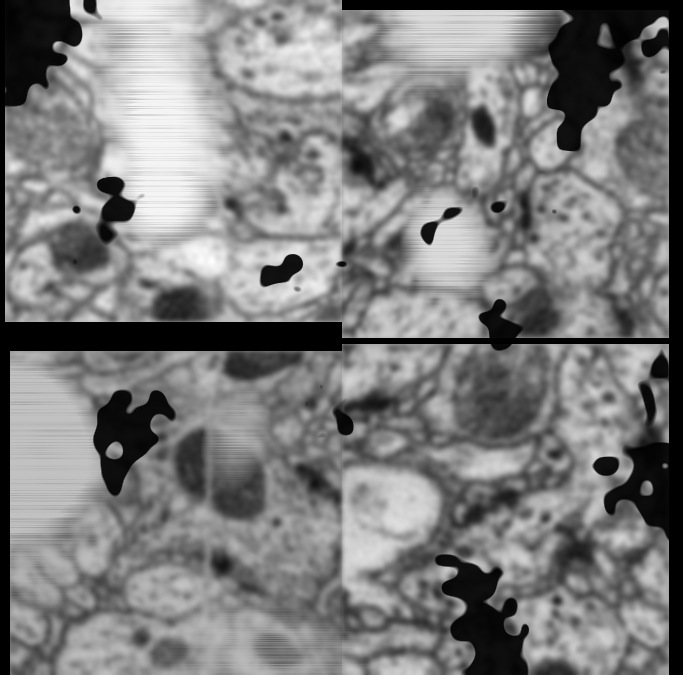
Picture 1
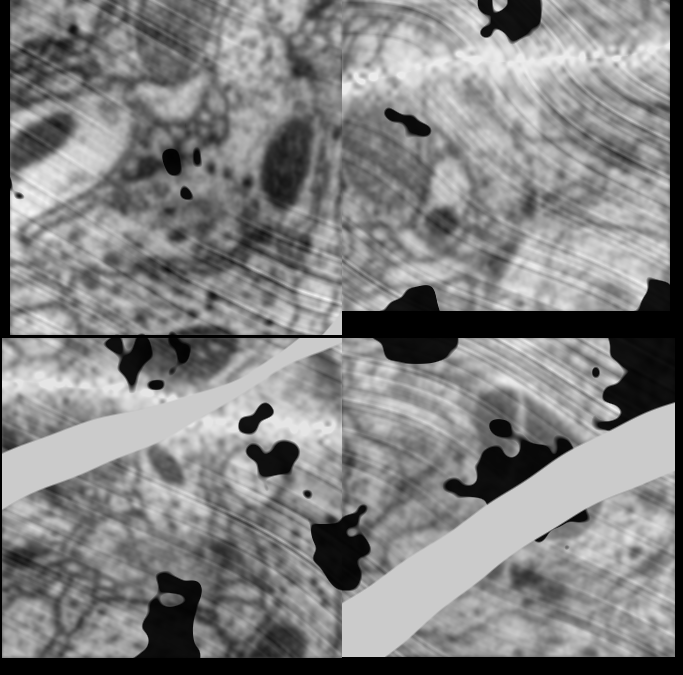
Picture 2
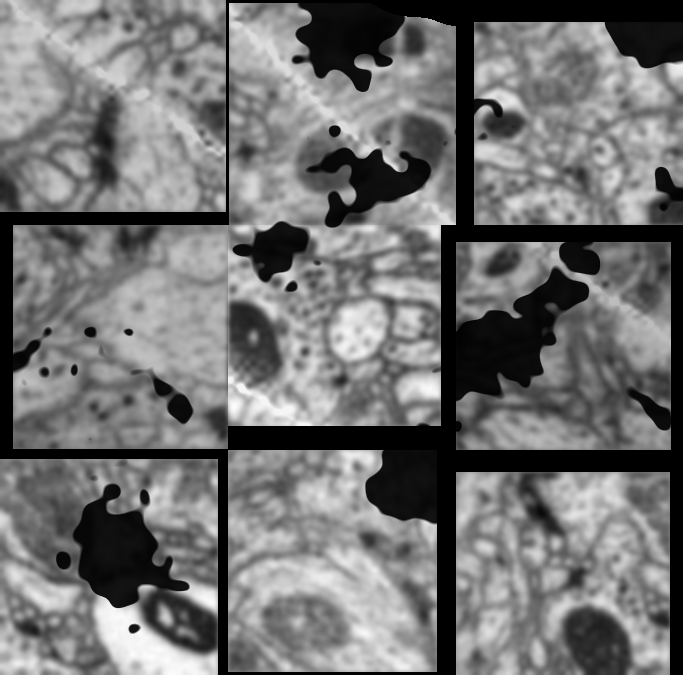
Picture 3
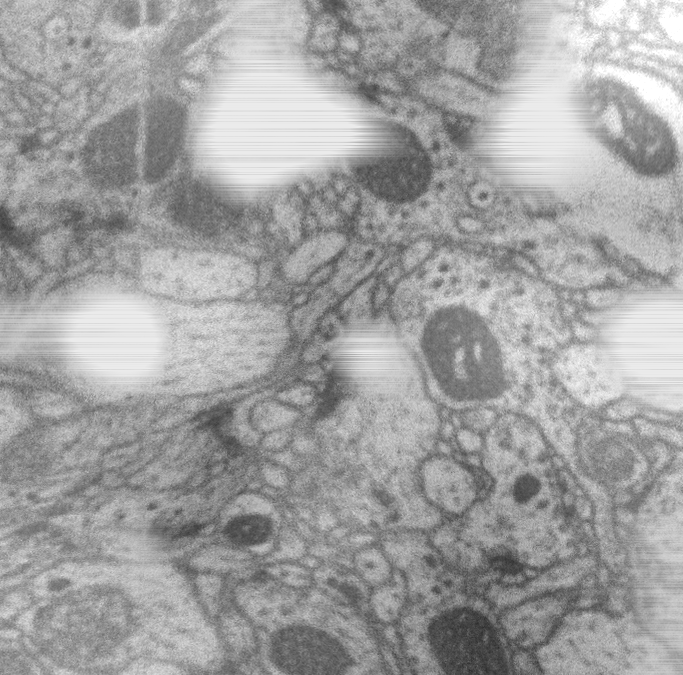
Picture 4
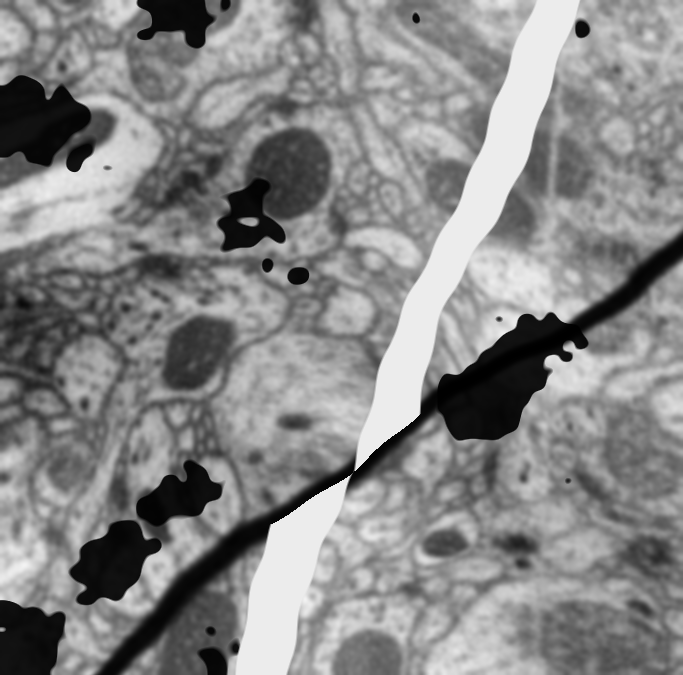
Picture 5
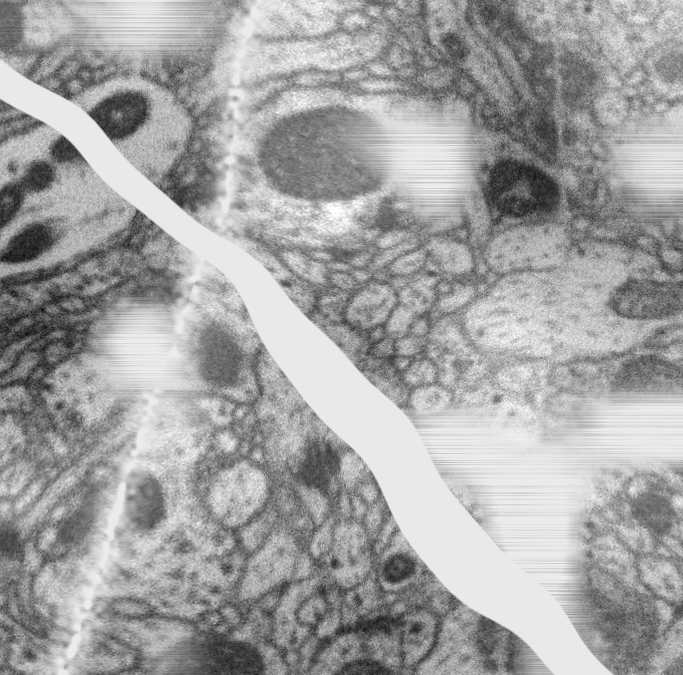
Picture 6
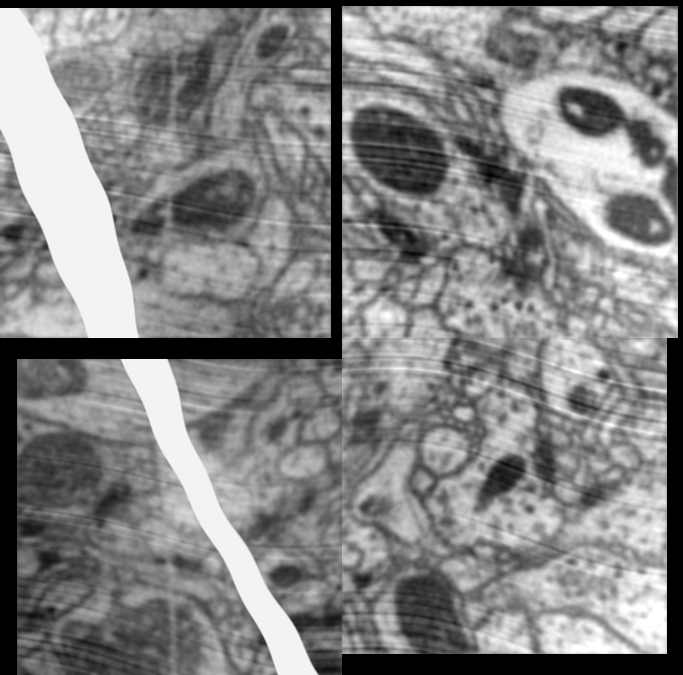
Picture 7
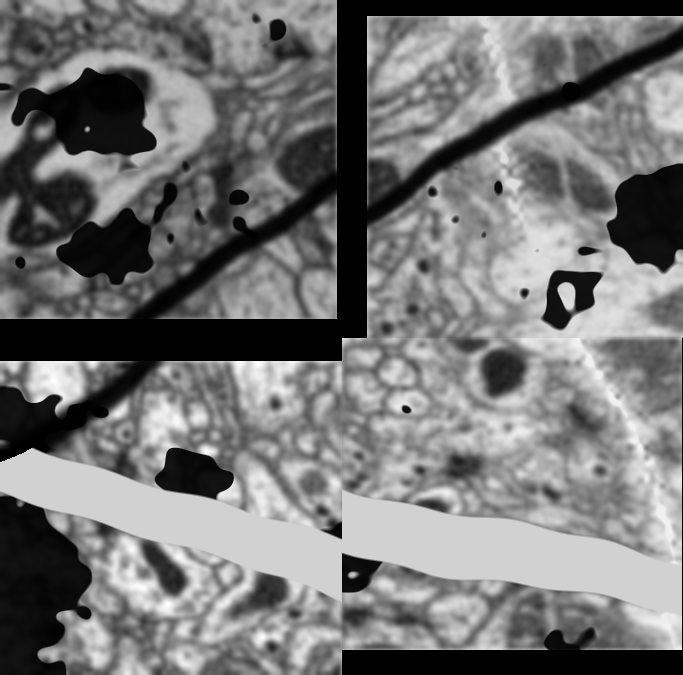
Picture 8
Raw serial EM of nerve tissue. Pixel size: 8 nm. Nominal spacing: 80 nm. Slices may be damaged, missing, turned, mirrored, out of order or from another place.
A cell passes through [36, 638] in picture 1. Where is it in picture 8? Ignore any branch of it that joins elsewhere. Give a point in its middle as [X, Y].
[320, 291]

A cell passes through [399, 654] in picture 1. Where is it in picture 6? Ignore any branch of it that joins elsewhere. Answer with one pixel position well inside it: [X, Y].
[81, 390]

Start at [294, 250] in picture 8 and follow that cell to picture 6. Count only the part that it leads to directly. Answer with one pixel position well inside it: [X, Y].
[309, 268]

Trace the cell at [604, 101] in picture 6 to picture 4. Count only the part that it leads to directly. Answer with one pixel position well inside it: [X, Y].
[68, 113]

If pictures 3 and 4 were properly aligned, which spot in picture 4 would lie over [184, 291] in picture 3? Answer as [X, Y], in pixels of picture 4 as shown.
[160, 306]

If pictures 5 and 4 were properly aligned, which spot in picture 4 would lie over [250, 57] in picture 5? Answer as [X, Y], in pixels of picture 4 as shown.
[395, 45]

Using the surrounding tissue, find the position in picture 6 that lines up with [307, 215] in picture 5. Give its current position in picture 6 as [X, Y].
[336, 202]

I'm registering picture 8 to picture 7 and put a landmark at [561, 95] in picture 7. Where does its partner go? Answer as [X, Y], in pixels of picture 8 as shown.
[148, 80]

